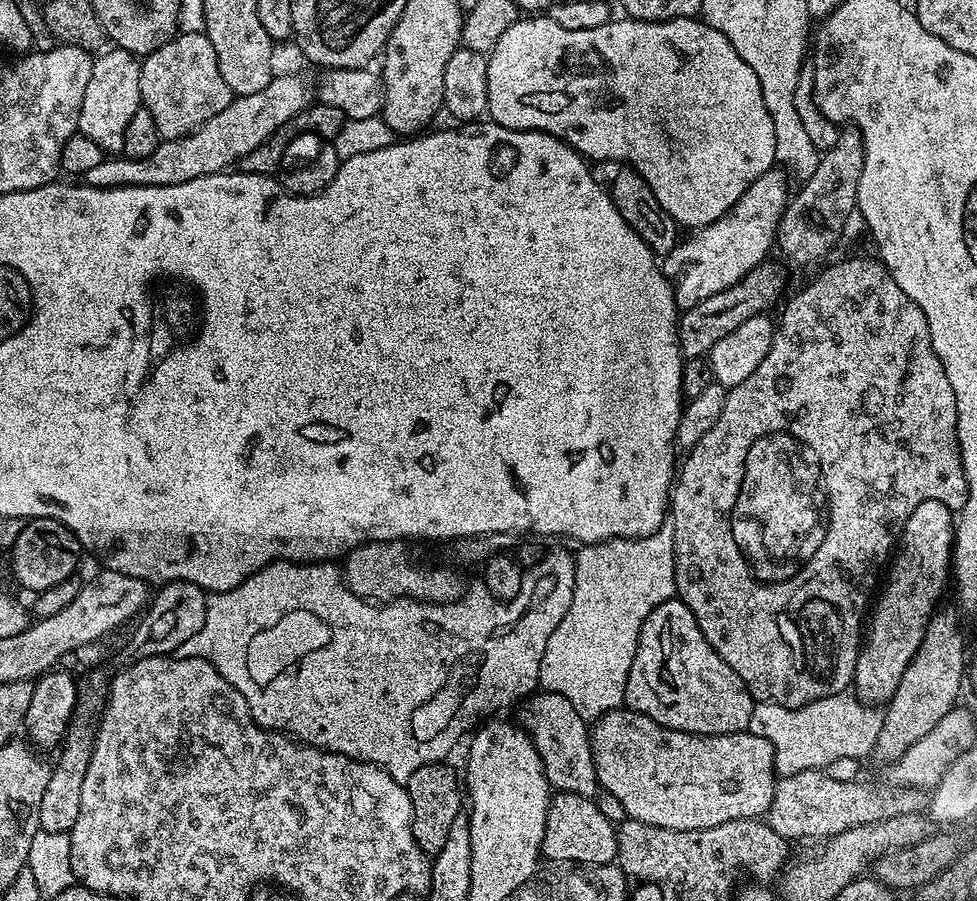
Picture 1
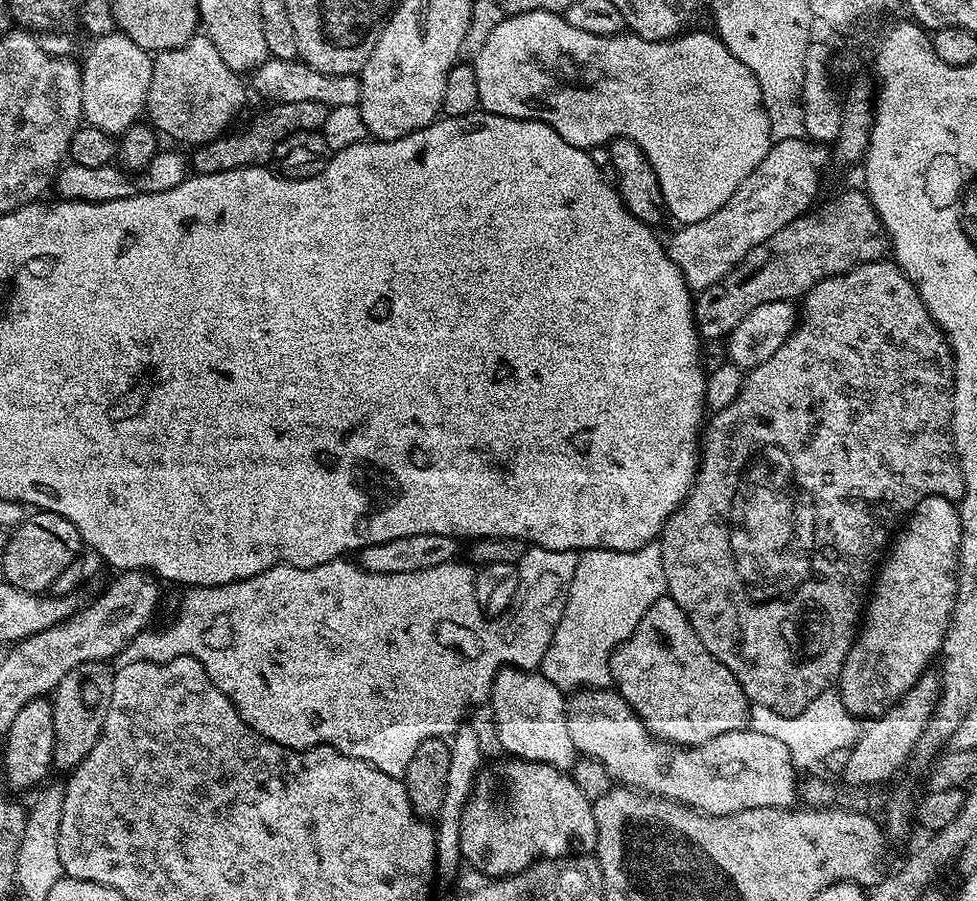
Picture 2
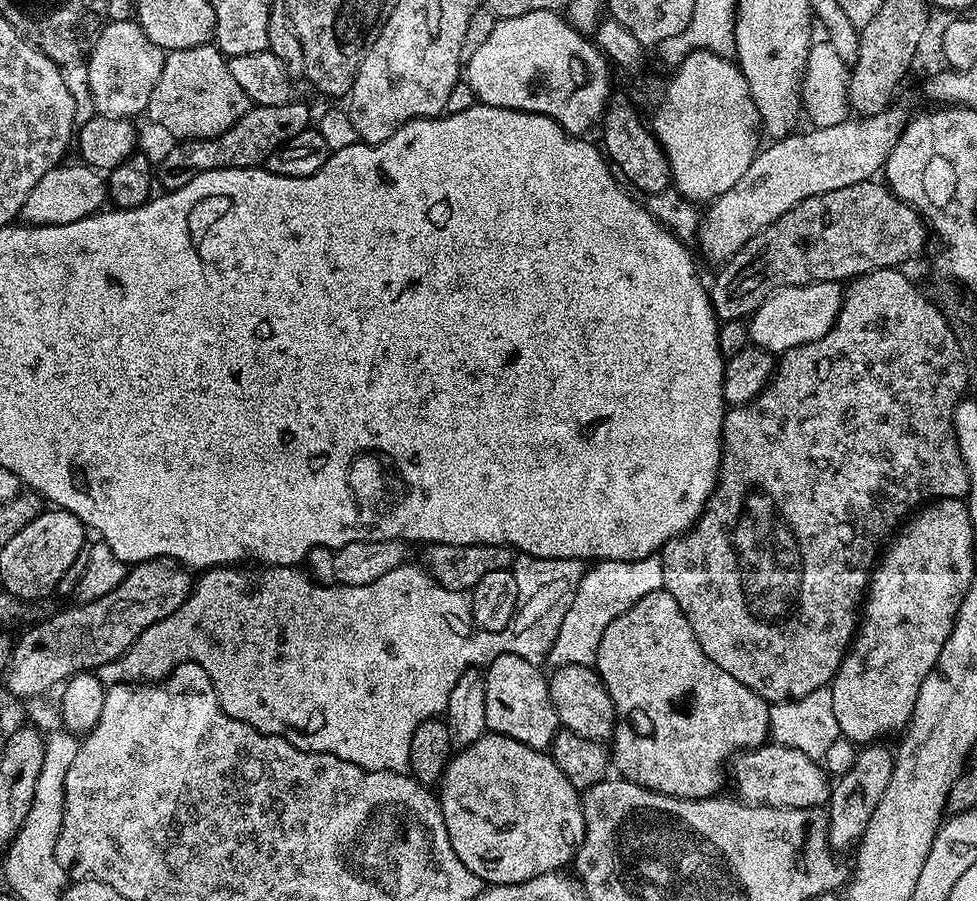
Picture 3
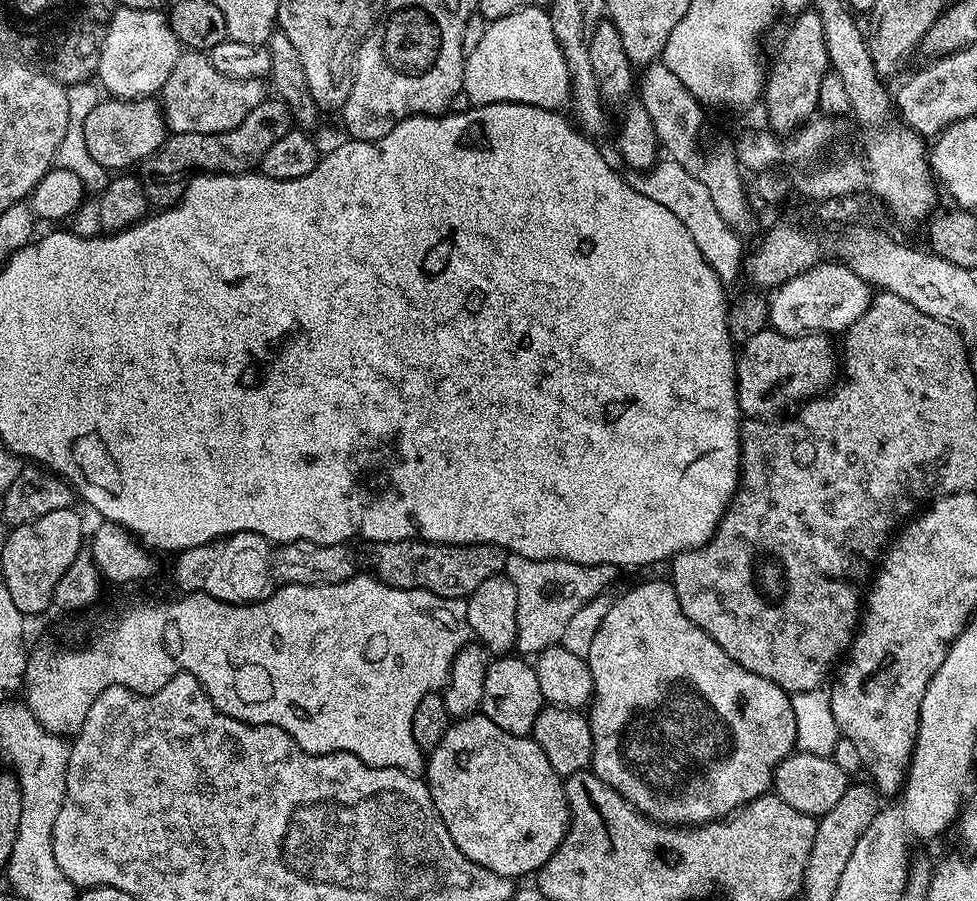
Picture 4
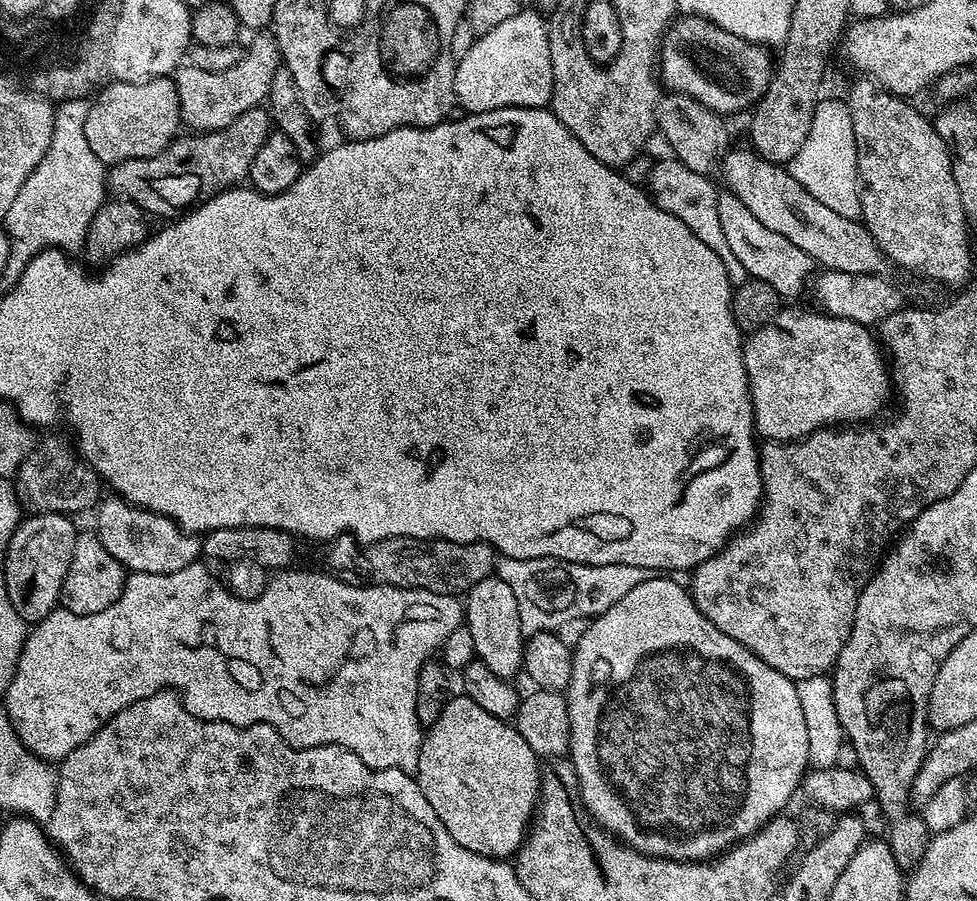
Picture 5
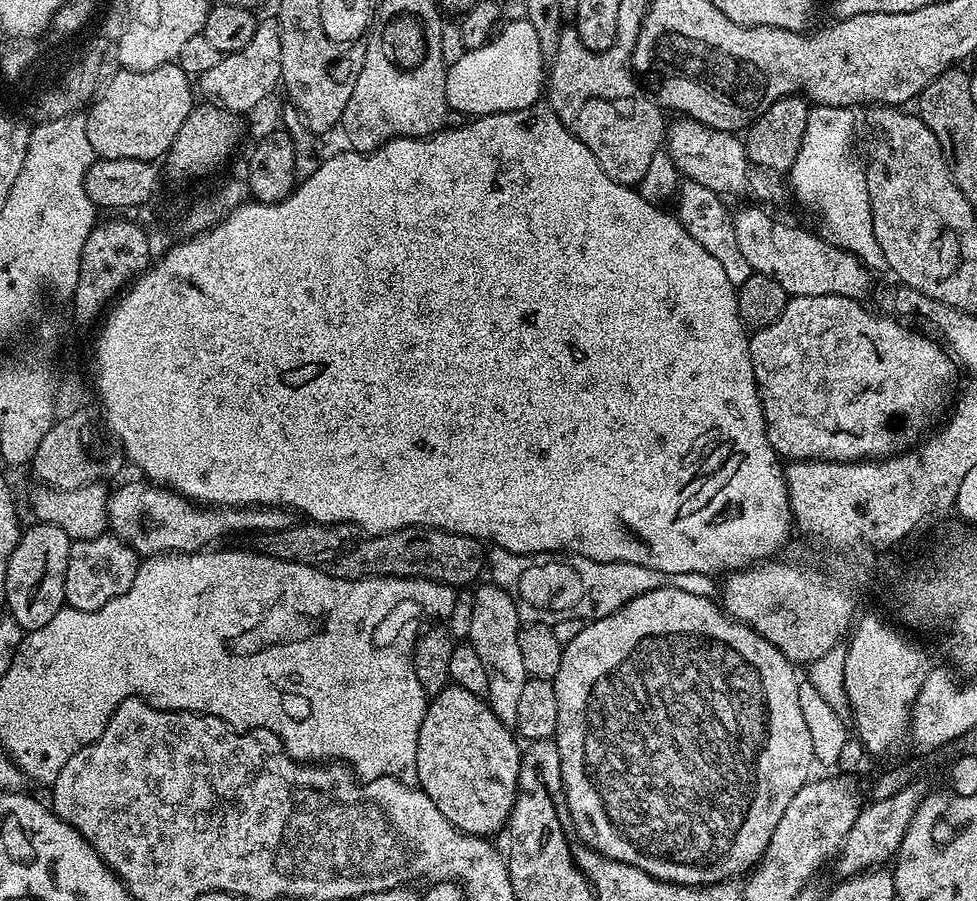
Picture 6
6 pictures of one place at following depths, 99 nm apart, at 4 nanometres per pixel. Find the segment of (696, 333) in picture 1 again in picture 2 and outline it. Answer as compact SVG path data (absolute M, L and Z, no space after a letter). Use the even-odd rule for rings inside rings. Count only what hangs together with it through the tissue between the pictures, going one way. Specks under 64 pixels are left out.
M844 192L818 208L799 216L797 220L790 222L789 226L778 230L773 237L756 246L723 280L703 289L697 295L693 303L693 312L697 333L703 339L725 339L746 314L765 302L803 298L818 282L829 280L832 276L840 276L843 272L849 272L851 268L857 268L866 262L885 259L890 241L887 232L884 231L884 223L878 218L867 192Z

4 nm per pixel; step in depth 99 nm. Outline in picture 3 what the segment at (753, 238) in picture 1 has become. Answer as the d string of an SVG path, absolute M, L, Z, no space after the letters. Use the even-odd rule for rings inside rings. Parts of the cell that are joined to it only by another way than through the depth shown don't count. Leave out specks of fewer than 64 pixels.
M889 106L877 116L849 118L838 126L812 126L809 132L797 130L786 138L771 141L769 148L761 147L754 162L750 162L750 170L726 194L707 205L708 213L703 213L698 233L701 254L708 260L728 261L756 234L798 206L798 202L873 179L888 161L890 150L894 150L910 119L909 113L896 107Z

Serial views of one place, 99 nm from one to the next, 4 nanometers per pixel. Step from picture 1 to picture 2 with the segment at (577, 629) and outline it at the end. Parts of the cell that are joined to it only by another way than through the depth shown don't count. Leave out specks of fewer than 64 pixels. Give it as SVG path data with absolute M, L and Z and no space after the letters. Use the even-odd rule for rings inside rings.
M653 542L642 546L638 550L626 550L625 552L615 552L613 548L589 548L579 553L576 561L576 569L574 570L574 582L570 582L570 594L566 598L566 610L562 610L562 618L554 630L554 638L550 638L550 646L546 646L546 654L542 658L538 669L540 675L547 678L550 682L554 682L554 686L558 686L561 692L565 694L572 694L577 690L587 690L589 688L609 687L609 685L613 683L612 671L610 670L613 650L615 650L619 644L631 638L634 630L638 626L638 622L642 622L646 610L650 610L650 606L654 606L654 602L658 602L664 597L667 590L666 570L662 570L662 550L660 549L659 543Z

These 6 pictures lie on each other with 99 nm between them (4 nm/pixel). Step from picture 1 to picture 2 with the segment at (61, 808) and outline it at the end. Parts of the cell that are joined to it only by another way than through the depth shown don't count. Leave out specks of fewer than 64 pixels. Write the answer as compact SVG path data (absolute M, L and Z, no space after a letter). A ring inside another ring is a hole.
M105 661L83 663L68 671L56 687L52 694L55 736L52 762L57 771L73 771L94 748L109 713L114 676L115 671Z

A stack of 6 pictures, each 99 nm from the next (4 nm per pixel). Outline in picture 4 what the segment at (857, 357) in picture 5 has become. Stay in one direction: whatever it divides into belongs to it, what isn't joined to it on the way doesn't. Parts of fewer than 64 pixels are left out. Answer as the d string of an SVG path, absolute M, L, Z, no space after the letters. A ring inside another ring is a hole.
M771 327L754 334L736 357L736 397L741 413L748 418L772 418L791 409L792 400L803 402L827 392L838 376L838 352L828 340L824 334L783 336Z

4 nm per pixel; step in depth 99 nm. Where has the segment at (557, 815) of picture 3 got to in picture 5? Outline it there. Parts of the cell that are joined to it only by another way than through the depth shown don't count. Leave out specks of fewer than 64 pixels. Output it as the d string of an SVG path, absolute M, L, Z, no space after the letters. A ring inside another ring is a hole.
M457 694L457 696L453 695L449 699L448 705L442 710L442 714L438 714L438 722L427 725L420 742L418 766L414 773L414 779L418 787L422 790L422 794L426 794L426 802L430 802L430 806L434 806L434 814L438 814L442 826L446 826L450 838L454 838L454 842L458 842L458 846L462 846L466 850L477 852L483 856L512 858L520 851L520 845L524 843L526 833L529 831L530 821L533 819L534 813L538 808L540 781L542 779L540 765L542 764L536 753L526 744L525 738L522 738L522 734L519 733L519 730L515 726L507 720L494 718L494 714L486 714L486 710L482 710L482 706L478 706L478 702L474 702L469 696Z

